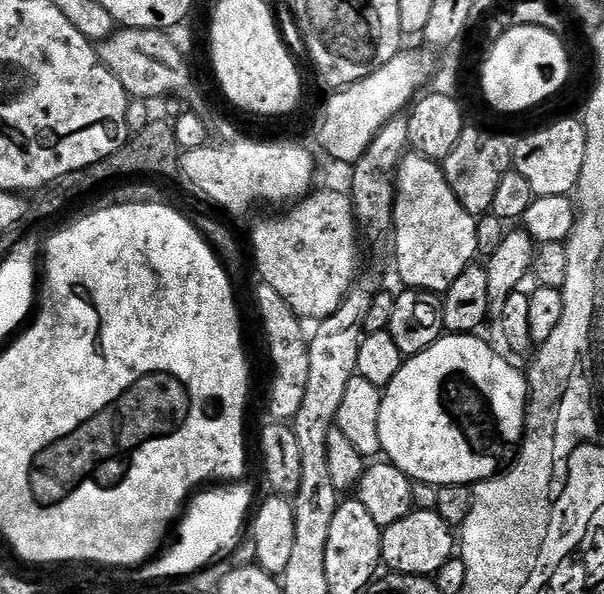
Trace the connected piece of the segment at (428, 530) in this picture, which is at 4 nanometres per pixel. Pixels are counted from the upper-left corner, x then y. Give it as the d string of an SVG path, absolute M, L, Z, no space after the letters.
M412 509L401 521L382 528L381 563L388 572L397 575L438 575L457 551L457 535L453 527L445 522L434 509L418 511Z

